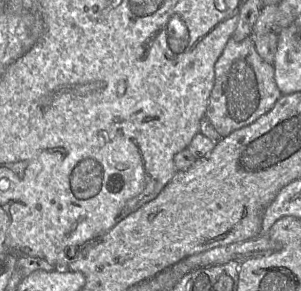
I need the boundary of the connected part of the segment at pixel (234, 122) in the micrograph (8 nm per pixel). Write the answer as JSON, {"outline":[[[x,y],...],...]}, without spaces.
{"outline":[[[252,37],[240,42],[230,38],[216,61],[214,72],[214,87],[205,116],[222,138],[253,123],[268,112],[282,95],[275,82],[274,66],[260,57]]]}

